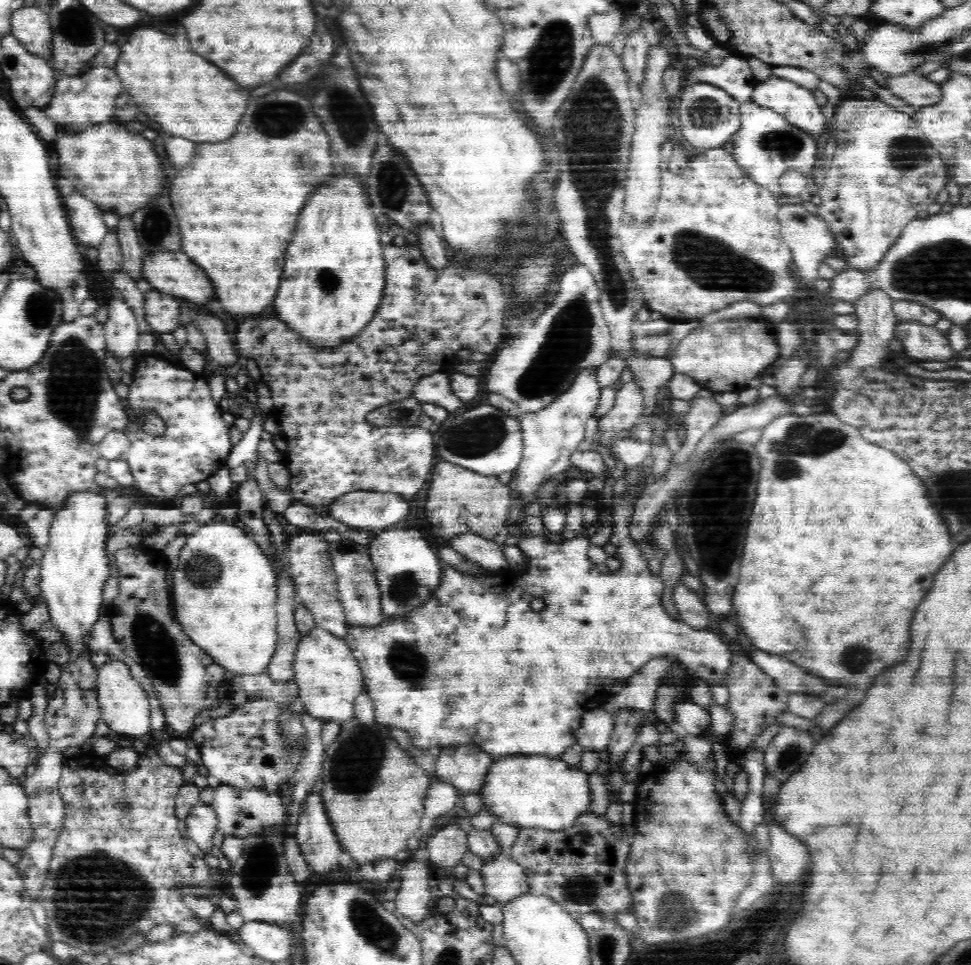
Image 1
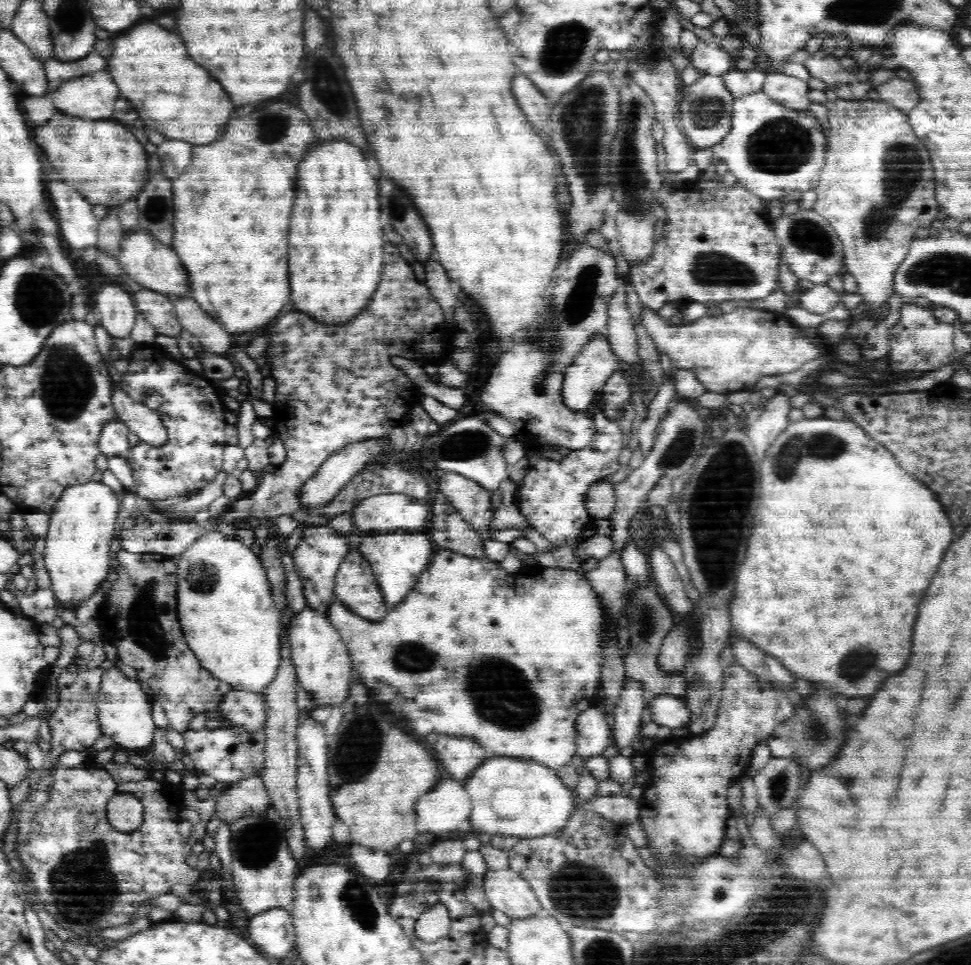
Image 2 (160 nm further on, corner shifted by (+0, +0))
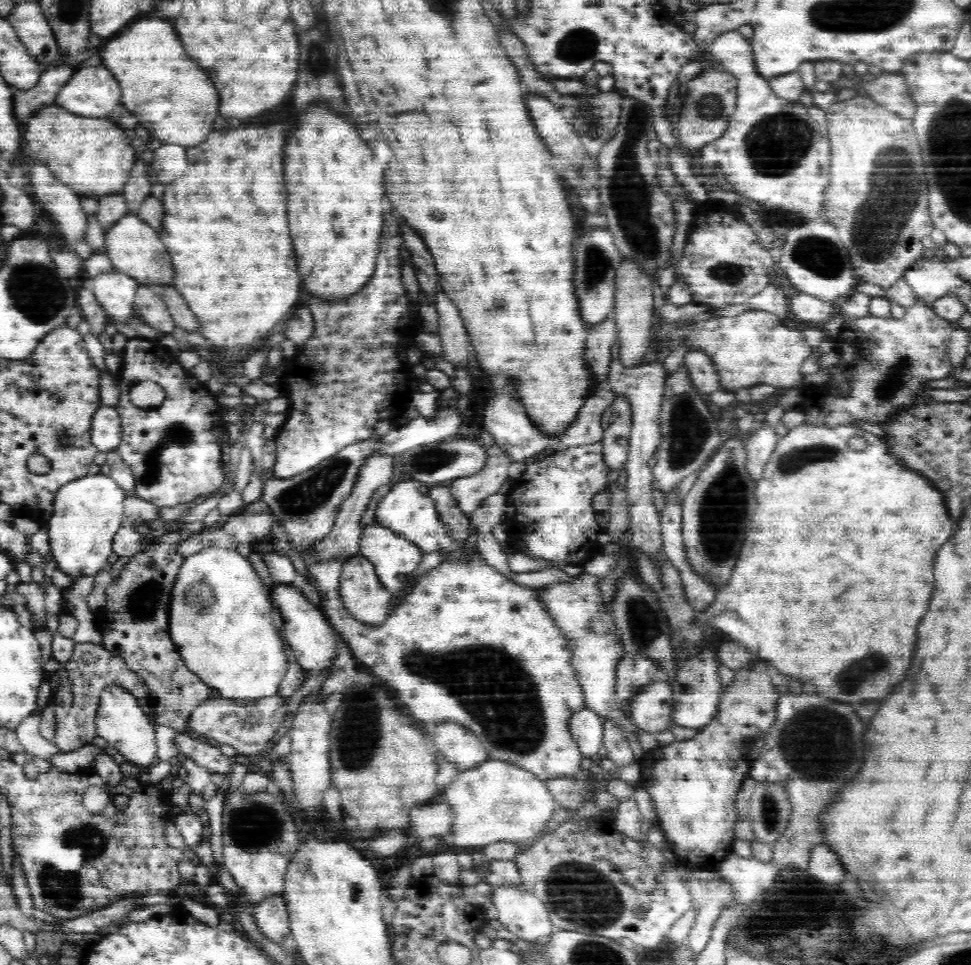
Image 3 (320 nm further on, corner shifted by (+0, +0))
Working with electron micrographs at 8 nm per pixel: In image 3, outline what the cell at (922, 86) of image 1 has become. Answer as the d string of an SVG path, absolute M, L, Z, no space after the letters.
M901 72L882 74L872 82L864 82L862 90L868 92L869 98L876 100L880 106L884 106L884 109L912 121L917 107L906 88L906 80L907 78Z

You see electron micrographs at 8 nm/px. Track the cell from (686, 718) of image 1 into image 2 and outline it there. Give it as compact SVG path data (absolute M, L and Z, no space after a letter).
M672 695L654 696L647 704L652 719L658 726L668 726L671 729L684 727L690 723L691 709L684 700Z

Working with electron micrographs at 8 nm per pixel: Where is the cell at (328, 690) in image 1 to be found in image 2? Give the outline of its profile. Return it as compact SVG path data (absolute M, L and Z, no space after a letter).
M306 606L294 616L288 616L291 624L288 625L288 643L290 643L291 660L297 672L297 681L302 689L312 692L312 700L316 704L338 704L338 702L347 702L350 696L350 688L354 682L354 664L351 659L351 653L348 652L347 645L342 641L340 633L331 624L326 616L314 609Z

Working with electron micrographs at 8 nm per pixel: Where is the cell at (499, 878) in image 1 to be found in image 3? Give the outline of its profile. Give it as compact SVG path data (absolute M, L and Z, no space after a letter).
M493 887L493 893L488 900L491 901L494 906L496 906L496 910L498 910L496 920L499 920L506 930L510 930L512 934L516 934L522 942L547 938L555 930L546 905L535 894L526 891L524 887Z

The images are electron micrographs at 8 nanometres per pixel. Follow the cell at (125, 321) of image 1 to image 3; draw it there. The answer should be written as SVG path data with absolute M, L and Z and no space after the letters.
M116 270L97 274L83 282L96 295L97 302L112 319L127 322L135 314L135 296L138 282Z

